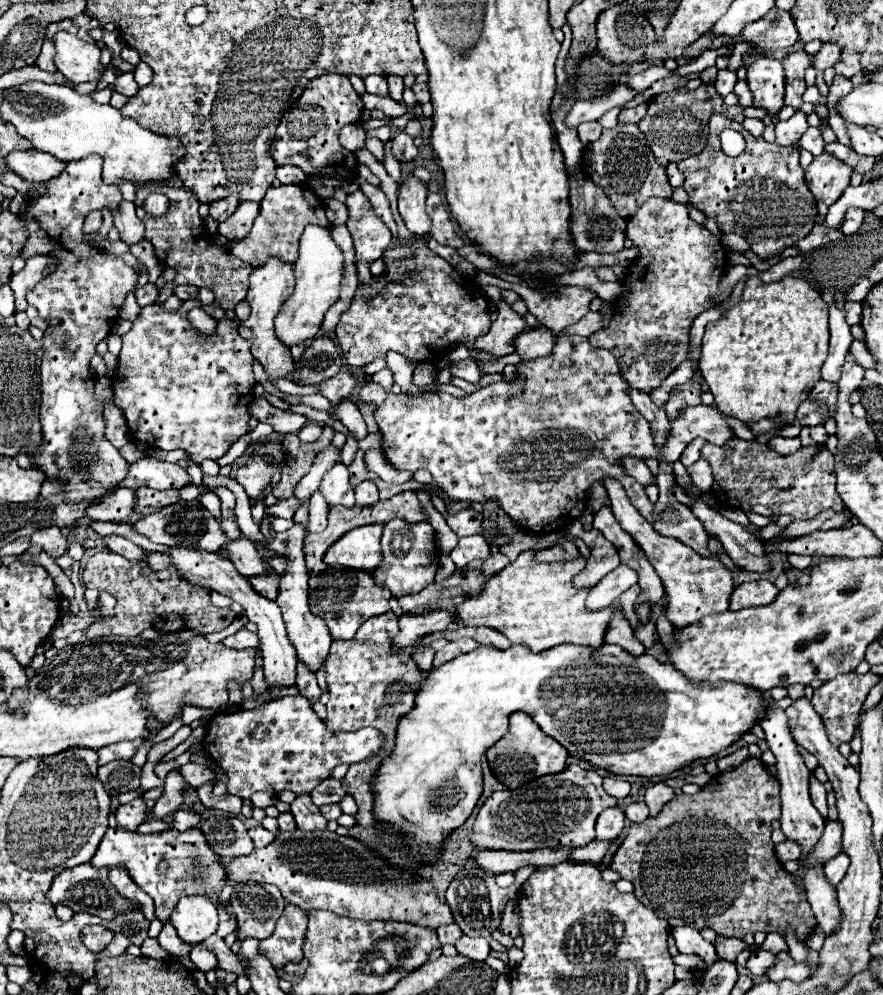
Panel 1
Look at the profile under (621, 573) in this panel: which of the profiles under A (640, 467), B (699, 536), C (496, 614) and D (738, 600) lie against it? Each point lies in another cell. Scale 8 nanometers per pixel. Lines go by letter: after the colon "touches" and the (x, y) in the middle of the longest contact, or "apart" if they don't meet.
A: apart
B: apart
C: touches (594, 611)
D: apart

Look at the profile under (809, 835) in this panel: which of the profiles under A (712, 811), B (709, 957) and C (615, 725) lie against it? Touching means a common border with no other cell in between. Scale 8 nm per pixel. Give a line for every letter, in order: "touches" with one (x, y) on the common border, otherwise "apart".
A: touches (779, 796)
B: apart
C: touches (767, 706)

